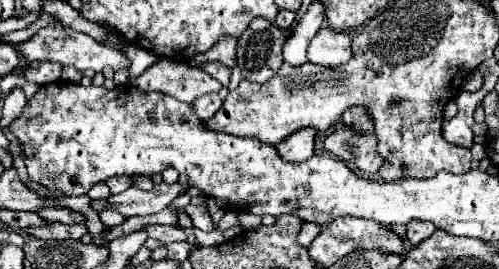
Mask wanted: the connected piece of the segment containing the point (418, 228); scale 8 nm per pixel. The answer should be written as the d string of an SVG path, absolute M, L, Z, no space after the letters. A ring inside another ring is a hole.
M412 220L410 224L406 224L406 238L412 246L420 244L424 238L428 238L434 232L434 224L424 222L424 220Z

